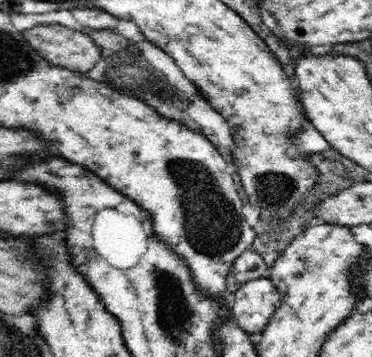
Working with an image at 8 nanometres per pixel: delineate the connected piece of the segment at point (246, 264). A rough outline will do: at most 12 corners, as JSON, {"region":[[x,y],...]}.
{"region":[[252,248],[234,260],[226,290],[229,295],[244,282],[270,278],[264,259]]}

